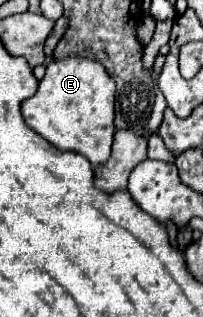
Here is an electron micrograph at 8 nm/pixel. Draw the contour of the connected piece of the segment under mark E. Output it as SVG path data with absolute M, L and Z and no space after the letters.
M52 60L36 94L22 102L22 116L32 130L36 130L56 148L76 150L96 168L110 158L112 136L116 132L114 88L114 80L108 76L104 66L96 64L94 60Z

